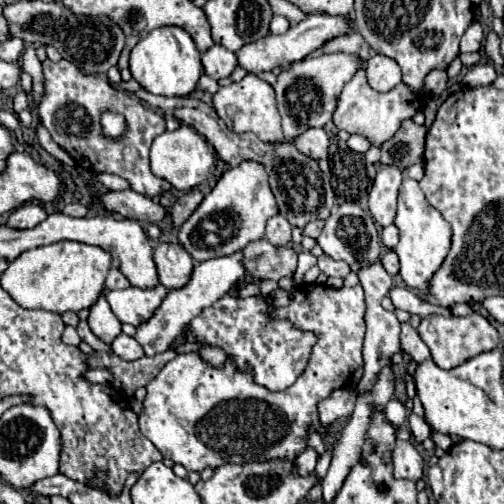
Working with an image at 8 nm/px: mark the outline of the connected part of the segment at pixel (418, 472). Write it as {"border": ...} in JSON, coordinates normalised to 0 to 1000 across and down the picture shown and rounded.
{"border":[[[786,877],[782,901],[778,901],[778,921],[782,921],[782,944],[786,948],[806,948],[825,956],[837,948],[837,905],[825,897],[817,877]]]}

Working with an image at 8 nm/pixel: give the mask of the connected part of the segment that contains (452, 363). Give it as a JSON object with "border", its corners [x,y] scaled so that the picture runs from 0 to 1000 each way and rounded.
{"border":[[[948,619],[921,627],[921,631],[905,631],[905,627],[885,631],[873,623],[845,627],[845,631],[837,631],[837,639],[829,647],[829,663],[841,675],[841,683],[853,690],[857,714],[881,734],[905,730],[905,726],[921,722],[925,714],[933,714],[956,698],[980,694],[992,683],[992,667],[988,667],[984,651]]]}

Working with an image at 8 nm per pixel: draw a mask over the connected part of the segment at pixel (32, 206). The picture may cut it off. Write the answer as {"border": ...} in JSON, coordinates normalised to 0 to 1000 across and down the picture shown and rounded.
{"border":[[[48,401],[40,413],[32,413],[20,425],[16,448],[20,452],[67,452],[87,433],[91,433],[91,421],[87,421],[87,413],[79,405],[71,405],[71,401]]]}

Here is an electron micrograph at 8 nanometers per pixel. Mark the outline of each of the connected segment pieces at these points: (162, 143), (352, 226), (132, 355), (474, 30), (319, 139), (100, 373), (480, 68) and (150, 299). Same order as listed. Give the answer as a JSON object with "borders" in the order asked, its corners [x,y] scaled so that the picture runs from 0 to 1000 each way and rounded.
{"borders":[[[[365,246],[345,262],[329,258],[325,266],[310,270],[310,278],[302,282],[302,294],[298,294],[302,345],[333,357],[349,377],[361,377],[361,381],[373,381],[377,373],[401,365],[413,353],[425,321],[429,321],[429,310],[421,302],[417,286],[409,282],[409,274],[397,270],[385,254],[365,250]]],[[[687,401],[655,425],[639,464],[631,468],[631,484],[647,508],[655,508],[663,516],[683,516],[698,540],[714,540],[722,528],[730,528],[718,520],[742,524],[754,512],[754,472],[750,472],[750,456],[742,448],[742,437],[734,425],[726,425],[702,401]]],[[[238,663],[226,679],[222,679],[222,694],[242,710],[242,714],[274,714],[286,706],[286,694],[278,690],[278,683],[250,663]]],[[[944,40],[921,63],[917,83],[913,83],[913,103],[948,103],[956,95],[956,83],[960,83],[960,63],[956,63],[952,44]]],[[[615,254],[611,262],[603,262],[599,270],[587,274],[587,294],[615,310],[619,317],[639,317],[639,313],[651,313],[651,266],[639,258],[639,254]]],[[[202,730],[202,734],[171,734],[171,738],[167,738],[167,754],[187,758],[187,762],[222,762],[226,750],[222,750],[218,734]]],[[[952,123],[952,127],[944,127],[944,131],[937,131],[937,135],[929,139],[929,147],[921,151],[917,167],[921,167],[921,171],[968,171],[968,167],[976,167],[980,159],[984,159],[984,139],[980,139],[980,131],[968,127],[968,123]]],[[[258,567],[250,575],[214,575],[210,591],[238,639],[278,647],[286,635],[294,635],[294,627],[302,627],[302,619],[317,607],[329,583],[333,571],[325,567],[310,567],[298,575]]]]}

